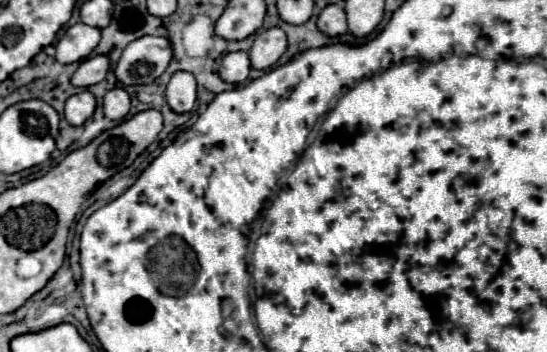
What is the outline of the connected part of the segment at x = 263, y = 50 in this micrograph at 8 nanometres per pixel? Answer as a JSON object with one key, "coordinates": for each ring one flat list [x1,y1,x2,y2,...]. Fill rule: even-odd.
{"coordinates":[[272,27,262,31,252,47,250,47,250,61,254,69,268,69,270,65,274,65,282,53,286,51,286,33,280,27]]}

